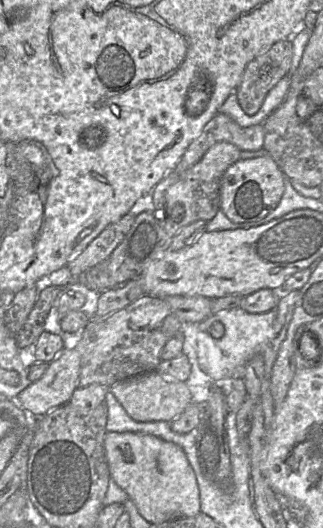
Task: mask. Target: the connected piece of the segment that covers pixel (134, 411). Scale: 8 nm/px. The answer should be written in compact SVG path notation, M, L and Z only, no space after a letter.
M157 371L120 381L110 386L109 390L126 413L138 422L165 421L171 423L193 402L191 392L185 382L166 378Z

